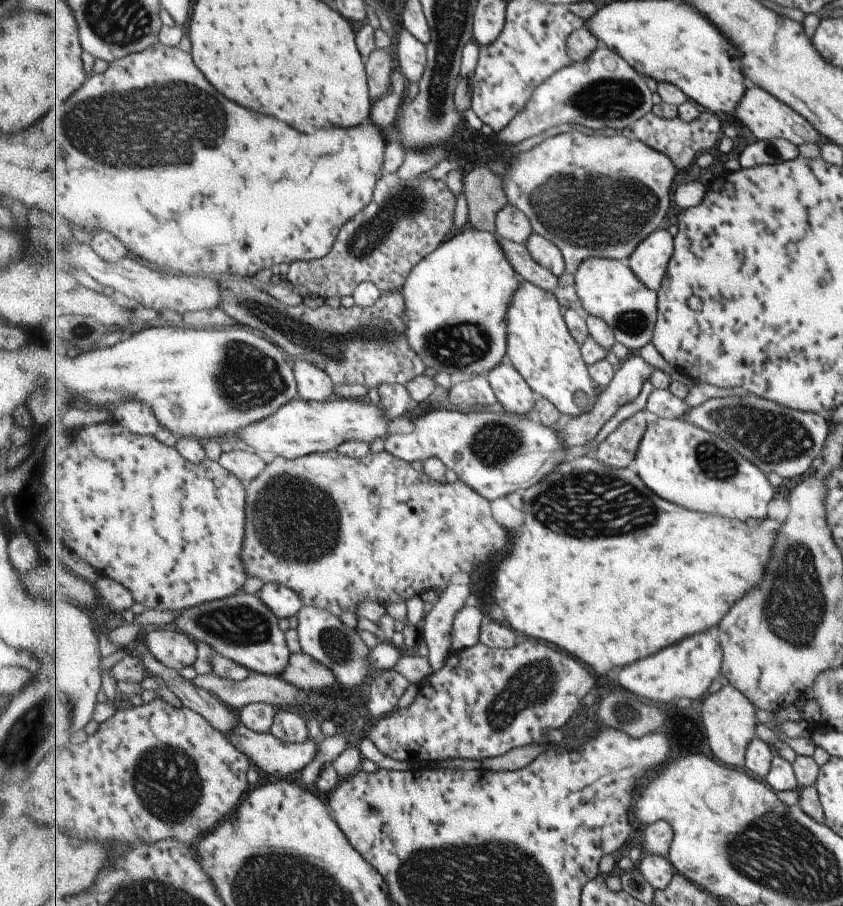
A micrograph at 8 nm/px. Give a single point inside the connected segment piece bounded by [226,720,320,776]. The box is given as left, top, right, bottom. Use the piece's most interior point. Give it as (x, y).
(268, 753)

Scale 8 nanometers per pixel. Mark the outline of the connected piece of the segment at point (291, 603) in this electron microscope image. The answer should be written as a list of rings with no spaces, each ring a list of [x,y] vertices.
[[[277,583],[265,584],[258,594],[277,618],[293,618],[304,606],[302,598],[294,590]]]

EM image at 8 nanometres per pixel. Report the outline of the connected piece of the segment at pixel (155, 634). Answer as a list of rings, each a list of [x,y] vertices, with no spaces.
[[[179,628],[151,631],[146,636],[146,645],[160,661],[178,671],[193,666],[199,650],[196,641]]]

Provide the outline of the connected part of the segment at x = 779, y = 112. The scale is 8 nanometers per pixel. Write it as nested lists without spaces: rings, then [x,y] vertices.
[[[753,86],[753,88],[747,90],[734,116],[759,141],[785,139],[794,142],[797,146],[801,146],[801,144],[807,144],[807,142],[815,143],[815,140],[817,140],[817,130],[815,130],[812,123],[804,115],[797,114],[791,106],[783,104],[781,100],[777,100],[773,94],[769,94],[767,90],[759,88],[759,86]]]

